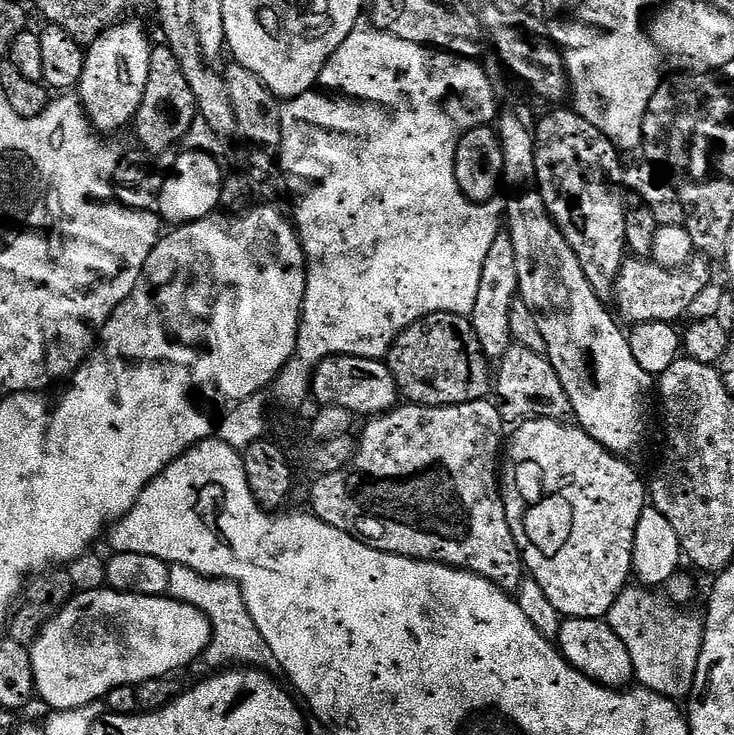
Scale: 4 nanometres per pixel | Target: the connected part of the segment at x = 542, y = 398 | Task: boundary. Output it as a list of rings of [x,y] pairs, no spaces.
[[[513,342],[498,361],[497,368],[500,369],[494,372],[494,396],[505,425],[516,426],[525,420],[568,422],[573,419],[570,398],[566,390],[562,390],[562,382],[547,355],[526,350],[526,346]]]

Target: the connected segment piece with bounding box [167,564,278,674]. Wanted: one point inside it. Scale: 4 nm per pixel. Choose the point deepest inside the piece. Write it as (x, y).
(236, 641)

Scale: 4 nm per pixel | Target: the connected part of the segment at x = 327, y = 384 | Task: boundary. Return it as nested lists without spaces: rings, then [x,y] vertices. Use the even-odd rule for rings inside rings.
[[[331,356],[323,360],[312,373],[310,396],[313,401],[317,400],[317,405],[350,410],[357,418],[375,418],[387,414],[398,404],[394,374],[388,369],[387,363],[357,356]]]

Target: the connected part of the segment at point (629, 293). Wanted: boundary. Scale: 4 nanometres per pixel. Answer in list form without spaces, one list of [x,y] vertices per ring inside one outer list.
[[[700,254],[680,268],[663,268],[651,258],[625,259],[616,284],[616,300],[620,302],[620,312],[629,320],[629,325],[649,324],[650,322],[676,322],[679,316],[688,316],[690,302],[706,286],[713,283],[712,268]]]

